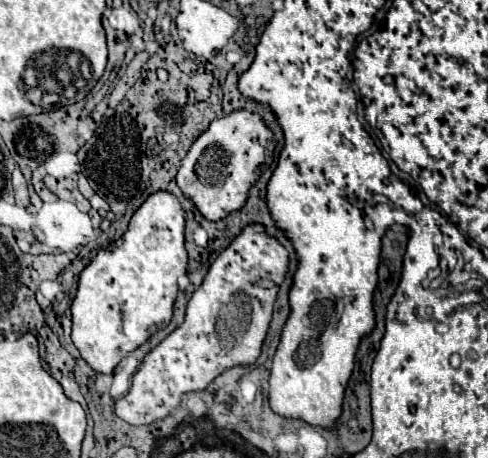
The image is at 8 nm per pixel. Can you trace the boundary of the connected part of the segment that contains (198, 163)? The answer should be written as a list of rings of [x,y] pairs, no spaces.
[[[229,113],[213,121],[209,129],[191,145],[177,171],[177,185],[207,221],[219,221],[245,205],[247,191],[263,173],[263,165],[271,163],[273,149],[273,135],[255,113]]]

